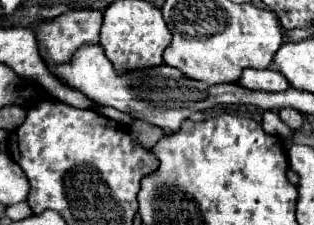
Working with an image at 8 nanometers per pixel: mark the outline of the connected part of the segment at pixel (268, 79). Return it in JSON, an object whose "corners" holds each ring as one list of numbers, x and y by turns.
{"corners":[[246,68,246,70,242,70,238,84,248,90,266,90,266,92,284,92,290,88,288,80,282,74,272,72,270,68,266,68,266,70]]}

